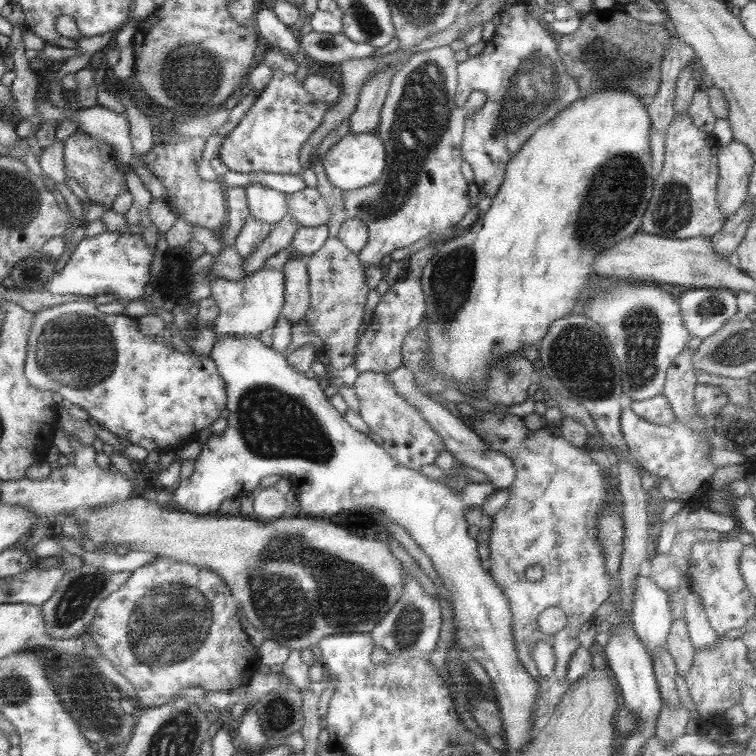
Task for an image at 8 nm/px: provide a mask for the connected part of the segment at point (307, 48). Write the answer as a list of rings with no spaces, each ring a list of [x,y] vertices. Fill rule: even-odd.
[[[311,31],[300,35],[299,40],[302,52],[308,60],[336,68],[349,60],[368,58],[376,50],[365,42],[351,42],[351,38],[343,32],[331,34]]]

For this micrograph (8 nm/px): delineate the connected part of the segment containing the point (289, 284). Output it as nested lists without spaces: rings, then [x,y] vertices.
[[[294,254],[283,270],[286,276],[286,301],[281,316],[292,323],[299,323],[307,316],[311,306],[307,259]]]

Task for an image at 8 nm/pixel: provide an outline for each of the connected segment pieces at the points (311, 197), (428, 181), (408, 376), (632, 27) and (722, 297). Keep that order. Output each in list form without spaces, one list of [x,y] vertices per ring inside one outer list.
[[[311,187],[304,188],[295,194],[288,195],[288,212],[303,227],[317,227],[327,224],[327,202],[320,192]]]
[[[439,46],[438,49],[421,50],[410,55],[391,78],[378,118],[378,127],[374,131],[385,144],[386,166],[383,176],[369,186],[345,191],[344,194],[346,216],[360,220],[369,231],[369,240],[356,254],[364,269],[369,266],[379,267],[381,259],[395,248],[405,248],[424,236],[435,234],[434,240],[437,243],[451,239],[454,225],[470,208],[468,184],[460,173],[460,142],[466,115],[454,103],[457,65],[451,46]]]
[[[403,365],[390,370],[387,373],[390,382],[393,383],[397,393],[407,398],[409,403],[413,403],[414,407],[418,410],[419,416],[426,420],[426,423],[431,427],[431,430],[435,431],[435,434],[442,440],[444,451],[461,463],[463,467],[472,468],[487,478],[488,482],[495,489],[507,489],[513,478],[515,478],[515,468],[513,463],[506,457],[503,457],[501,453],[493,452],[489,450],[489,447],[482,441],[482,438],[473,431],[467,424],[464,424],[460,417],[454,416],[446,406],[438,403],[435,400],[427,397],[425,393],[421,392],[415,385],[414,376],[410,370],[407,370]]]
[[[618,7],[601,11],[593,8],[580,18],[575,31],[559,36],[556,50],[564,70],[575,79],[580,98],[601,89],[617,88],[644,97],[646,103],[659,88],[659,64],[671,35],[665,26],[635,21]]]
[[[689,289],[679,295],[683,326],[691,338],[707,338],[736,313],[736,293],[729,289]]]

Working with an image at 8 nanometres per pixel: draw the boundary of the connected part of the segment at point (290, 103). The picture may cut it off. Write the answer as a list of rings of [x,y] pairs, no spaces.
[[[273,71],[267,88],[261,91],[249,111],[232,132],[225,136],[219,156],[228,170],[299,175],[304,170],[302,148],[323,124],[332,104],[315,100],[294,74]]]

